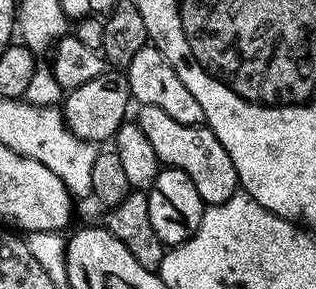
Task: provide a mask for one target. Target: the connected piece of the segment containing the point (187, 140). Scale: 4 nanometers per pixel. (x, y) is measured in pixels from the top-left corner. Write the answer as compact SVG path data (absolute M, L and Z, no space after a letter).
M142 106L139 111L136 121L140 128L144 128L144 136L148 136L148 144L152 144L159 163L166 168L184 171L192 180L192 184L196 184L196 192L200 192L203 203L211 206L224 204L239 193L236 164L232 164L232 156L228 156L224 144L220 144L220 140L209 126L180 124L178 118L164 112L164 108L155 106Z

